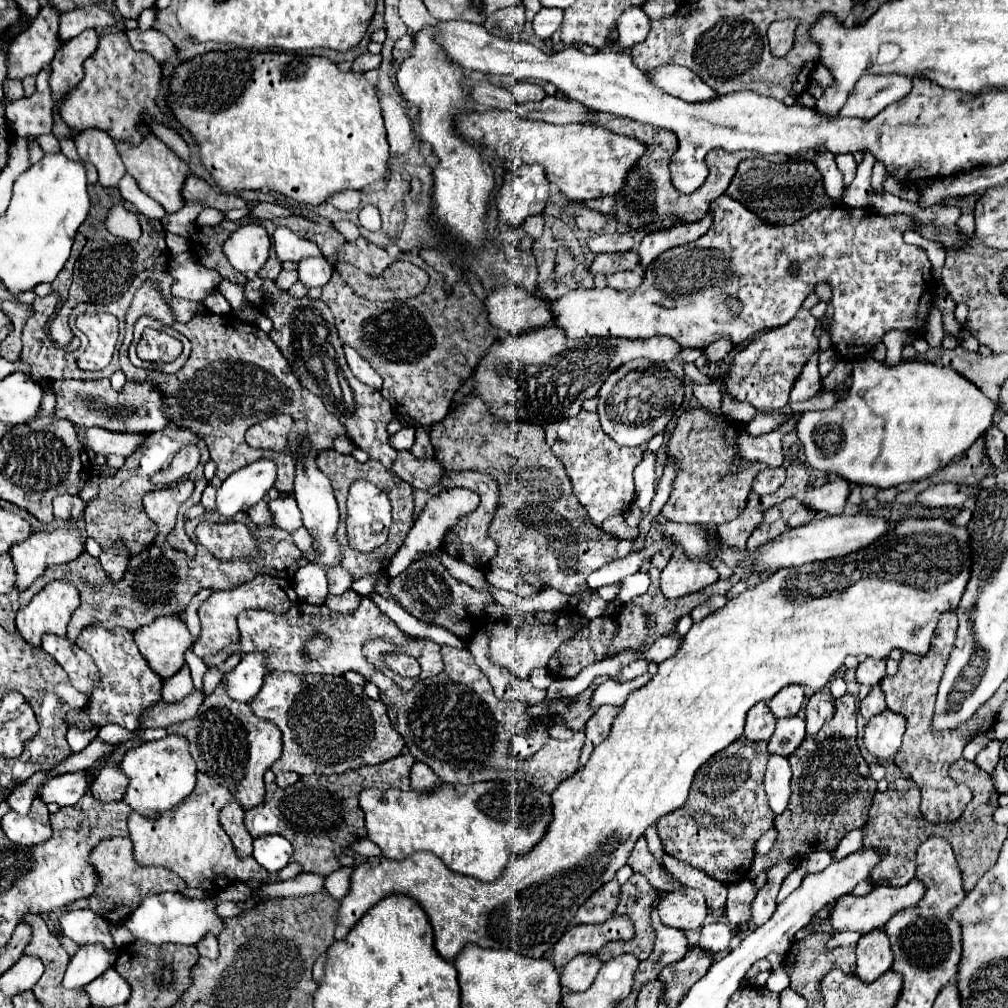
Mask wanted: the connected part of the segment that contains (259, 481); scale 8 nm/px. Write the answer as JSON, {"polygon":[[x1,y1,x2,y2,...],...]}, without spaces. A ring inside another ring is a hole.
{"polygon":[[259,458,249,466,243,466,241,470,233,472,217,490,217,512,223,516,235,516,241,510,249,510,251,506,255,506,259,500,267,496,275,480,277,480,277,466,271,458]]}

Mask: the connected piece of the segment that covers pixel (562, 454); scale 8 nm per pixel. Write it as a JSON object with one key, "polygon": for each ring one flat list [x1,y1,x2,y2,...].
{"polygon":[[581,410,575,418,549,424,545,432,547,444,563,462,567,476,573,482,573,494,589,512,595,526,601,526,607,516,623,514,631,506,635,496,633,470,643,458,641,448,617,446,611,438,607,438,607,434,603,434,597,414,589,414,585,410]]}

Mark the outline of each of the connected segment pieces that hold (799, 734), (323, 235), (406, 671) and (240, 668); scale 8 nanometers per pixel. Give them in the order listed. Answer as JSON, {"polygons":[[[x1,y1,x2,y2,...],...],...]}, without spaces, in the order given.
{"polygons":[[[781,718,769,740,771,754,789,756,805,738,805,718]],[[289,216,289,218,275,218,275,220,259,220,267,232,273,232,275,226,285,226,291,228,297,236,307,236,307,240,319,244,321,252,325,258,333,258,335,260,335,252,339,250,341,244,345,244,345,238,327,224,319,224,301,216]],[[385,654,383,660,389,670,397,672,403,678,417,678,421,672,419,662,415,662,415,658,407,654]],[[245,654,243,660,227,674,223,674,221,682,225,686,225,694,237,702,249,702,259,692,259,686,265,678,267,670,263,666,263,658,259,654]]]}

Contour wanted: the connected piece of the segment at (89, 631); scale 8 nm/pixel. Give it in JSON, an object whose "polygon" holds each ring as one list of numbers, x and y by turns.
{"polygon":[[87,626,77,638,77,646,93,656,93,660,101,672,101,682,95,686,95,690,83,710,75,710,75,712,67,714,67,724,69,726,73,726,73,724,105,726,109,722,115,722,127,730,137,730,141,712,159,700,163,680,155,672,149,670,147,662,143,660,143,656,139,654,139,650,133,642,133,632,119,630,119,628,105,630,99,626]]}

